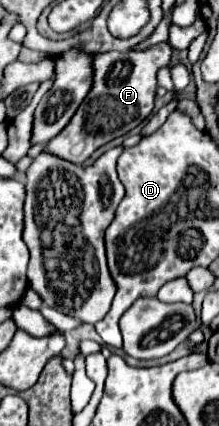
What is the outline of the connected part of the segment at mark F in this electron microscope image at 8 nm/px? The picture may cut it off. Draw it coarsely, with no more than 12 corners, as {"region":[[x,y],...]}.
{"region":[[169,43],[95,55],[95,87],[47,151],[81,165],[153,111]]}

